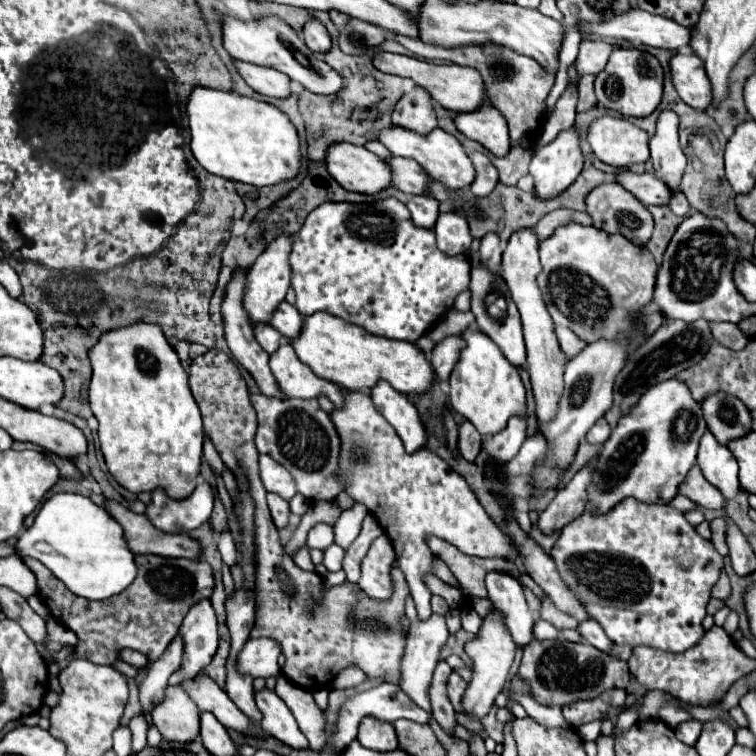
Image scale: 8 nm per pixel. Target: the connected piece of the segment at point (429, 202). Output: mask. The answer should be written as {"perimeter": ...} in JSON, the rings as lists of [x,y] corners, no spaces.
{"perimeter":[[[416,195],[412,197],[412,201],[408,201],[408,211],[410,211],[410,219],[416,227],[422,229],[432,229],[436,219],[438,219],[438,203],[434,203],[434,199],[430,199],[430,195]]]}

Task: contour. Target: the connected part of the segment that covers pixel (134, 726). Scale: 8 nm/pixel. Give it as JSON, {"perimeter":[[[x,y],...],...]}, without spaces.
{"perimeter":[[[134,717],[130,721],[130,731],[132,731],[132,753],[138,753],[142,751],[142,747],[146,747],[146,731],[148,731],[146,719]]]}

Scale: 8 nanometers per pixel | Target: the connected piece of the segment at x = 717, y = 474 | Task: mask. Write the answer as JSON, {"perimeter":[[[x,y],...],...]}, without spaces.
{"perimeter":[[[706,431],[700,439],[698,449],[698,465],[704,473],[704,477],[726,495],[726,499],[732,499],[738,489],[738,465],[734,455],[726,445],[720,445],[710,431]]]}

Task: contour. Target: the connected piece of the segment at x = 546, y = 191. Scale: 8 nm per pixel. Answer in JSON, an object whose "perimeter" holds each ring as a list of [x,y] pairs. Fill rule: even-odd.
{"perimeter":[[[572,127],[568,131],[562,131],[552,143],[538,147],[532,155],[530,161],[530,175],[534,177],[534,191],[536,191],[536,199],[540,201],[548,201],[548,199],[556,199],[558,195],[562,195],[580,175],[584,165],[584,157],[580,151],[580,141],[578,141],[578,131]]]}

